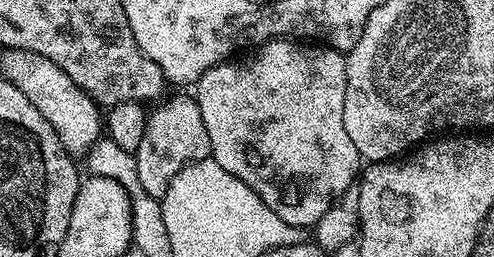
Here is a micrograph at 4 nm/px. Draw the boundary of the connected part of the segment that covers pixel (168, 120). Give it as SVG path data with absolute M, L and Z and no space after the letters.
M190 94L166 99L158 104L160 107L156 111L152 110L148 114L141 145L137 145L133 152L137 161L137 177L141 177L142 188L145 193L149 193L149 197L157 200L162 200L169 181L173 181L173 177L181 169L185 169L185 165L208 158L211 153L209 133L205 129L205 121L201 117L197 101Z

